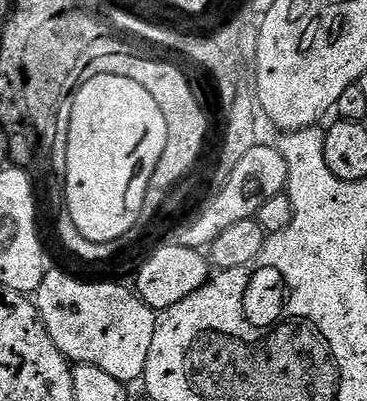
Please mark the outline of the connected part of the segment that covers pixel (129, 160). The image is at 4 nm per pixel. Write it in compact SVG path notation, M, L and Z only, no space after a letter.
M104 74L91 80L83 80L74 96L72 118L66 129L67 174L64 206L71 212L76 230L91 242L108 243L128 234L142 220L144 194L148 194L148 182L152 182L152 170L164 154L164 142L168 142L168 126L164 126L164 114L152 99L152 94L132 78Z

